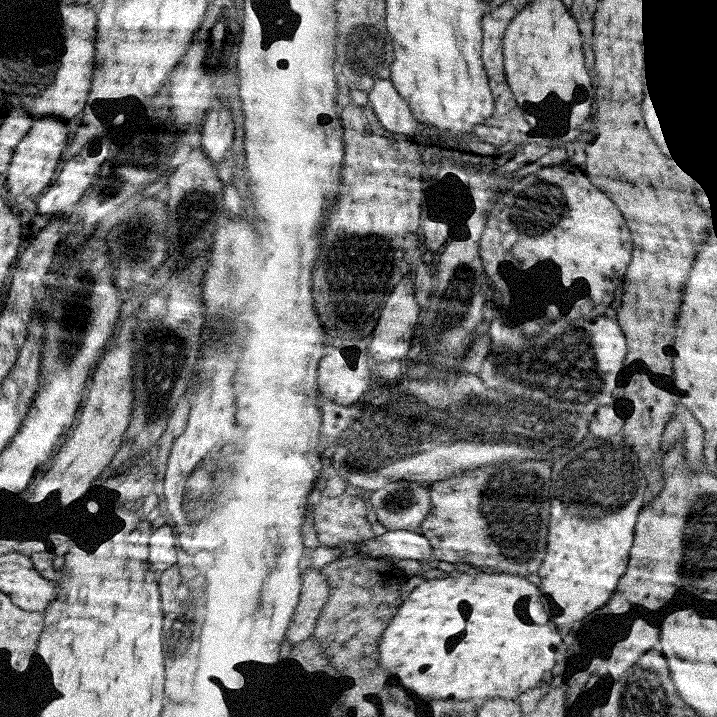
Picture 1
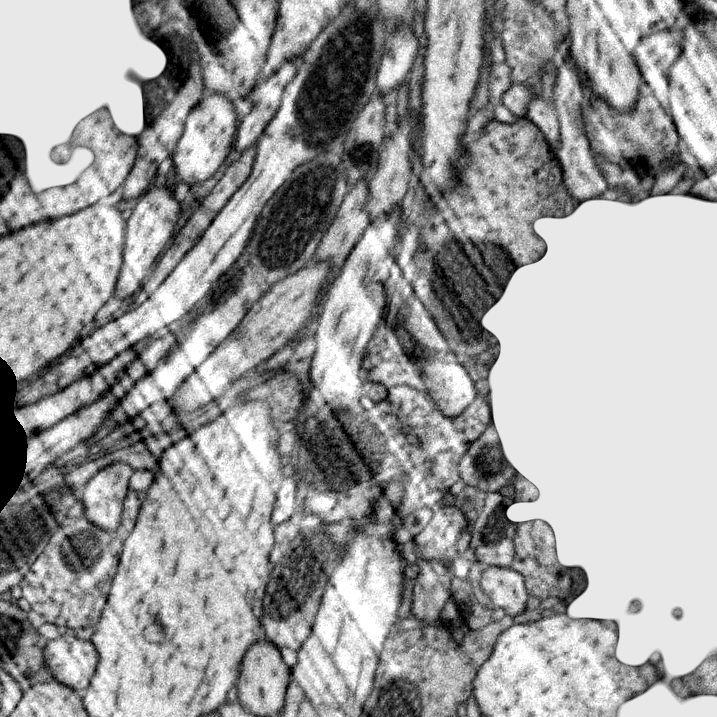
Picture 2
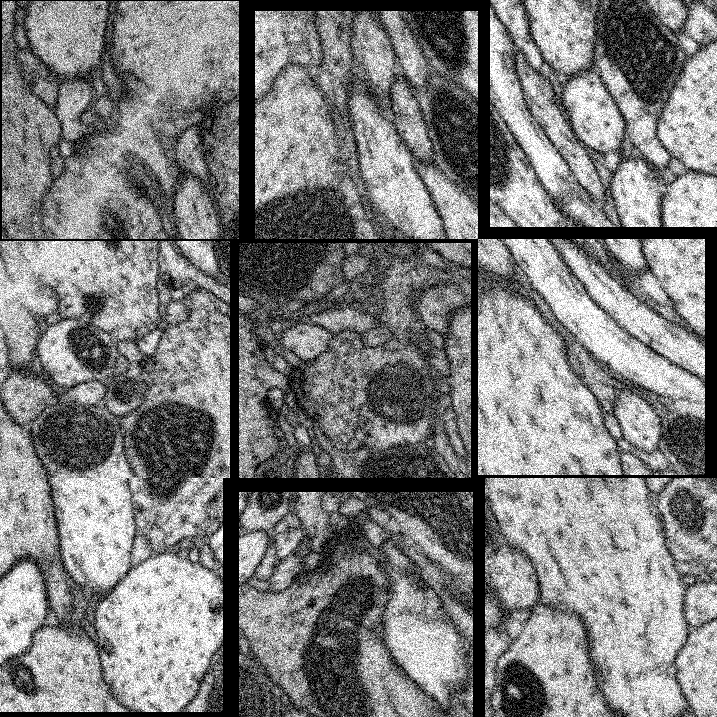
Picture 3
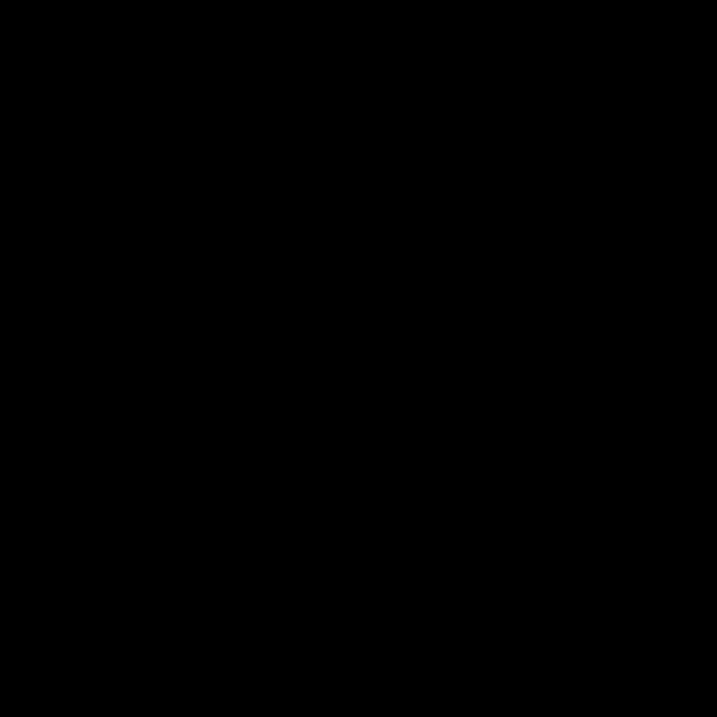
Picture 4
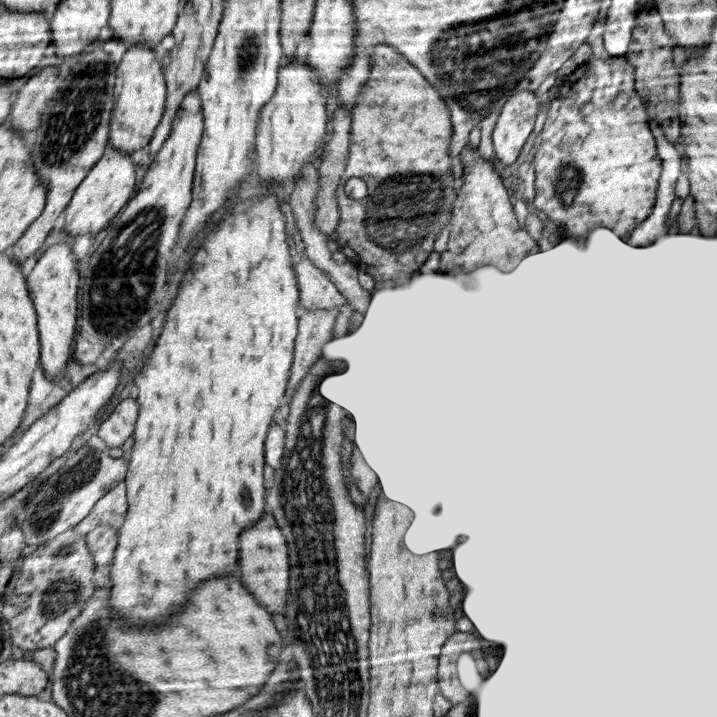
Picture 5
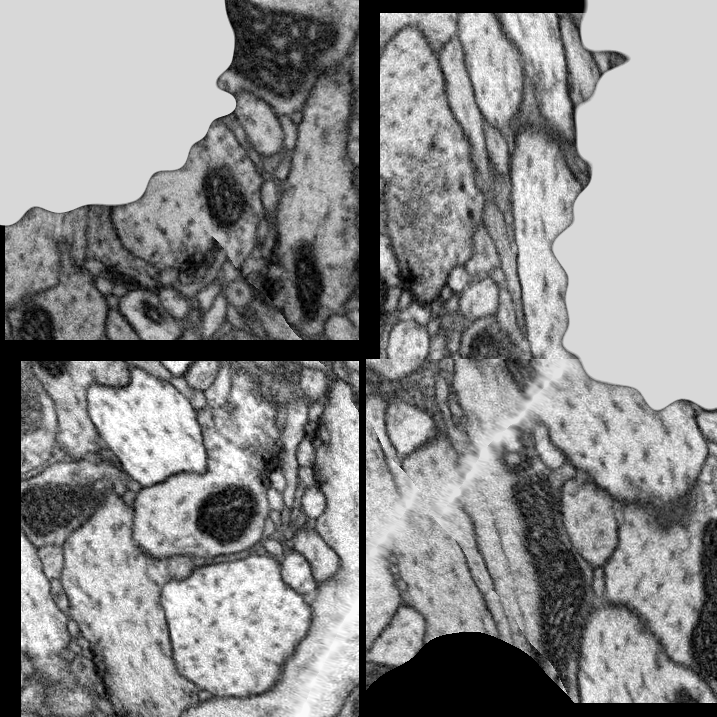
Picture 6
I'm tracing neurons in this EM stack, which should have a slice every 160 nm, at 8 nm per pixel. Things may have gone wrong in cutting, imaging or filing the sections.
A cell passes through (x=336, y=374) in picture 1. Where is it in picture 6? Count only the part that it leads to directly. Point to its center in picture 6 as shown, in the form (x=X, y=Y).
(x=409, y=344)

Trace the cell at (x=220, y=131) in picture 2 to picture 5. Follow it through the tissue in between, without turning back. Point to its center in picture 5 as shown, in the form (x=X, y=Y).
(x=109, y=186)

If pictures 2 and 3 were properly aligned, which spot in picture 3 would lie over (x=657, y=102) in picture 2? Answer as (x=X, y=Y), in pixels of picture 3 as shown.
(x=122, y=39)

